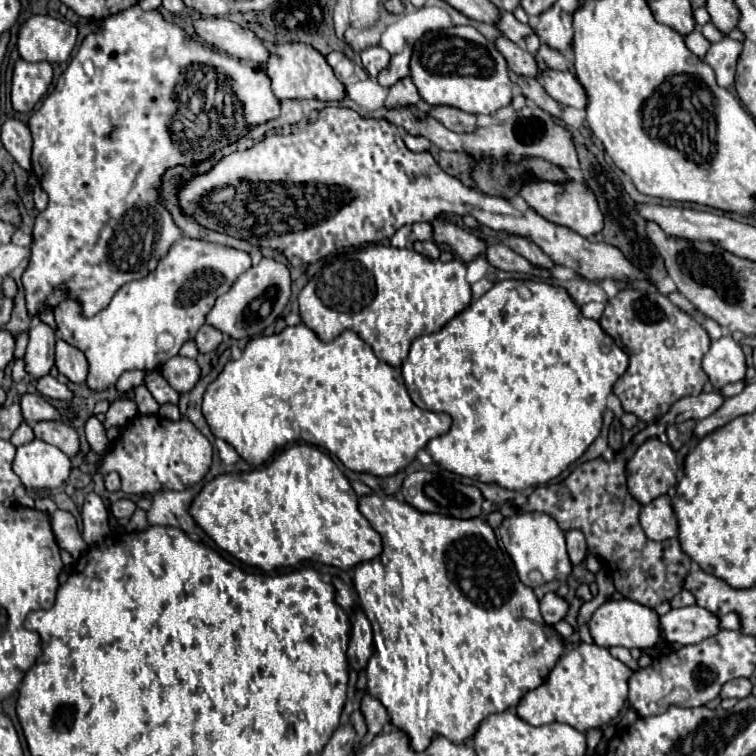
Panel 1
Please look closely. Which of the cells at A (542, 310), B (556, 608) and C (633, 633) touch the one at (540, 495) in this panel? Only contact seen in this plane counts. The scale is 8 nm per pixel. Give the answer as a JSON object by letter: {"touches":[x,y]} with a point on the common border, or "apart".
{"A":{"touches":[545,483]},"B":"apart","C":{"touches":[639,603]}}

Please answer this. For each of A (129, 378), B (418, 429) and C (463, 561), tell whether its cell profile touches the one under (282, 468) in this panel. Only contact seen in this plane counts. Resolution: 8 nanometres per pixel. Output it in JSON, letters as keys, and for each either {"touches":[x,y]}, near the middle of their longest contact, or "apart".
{"A":"apart","B":{"touches":[289,444]},"C":{"touches":[374,529]}}

